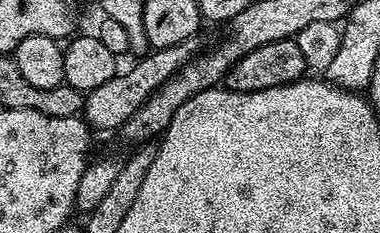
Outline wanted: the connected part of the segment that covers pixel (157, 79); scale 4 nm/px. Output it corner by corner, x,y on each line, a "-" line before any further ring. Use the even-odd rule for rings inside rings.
191,41
177,44
174,47
153,49
143,55
129,72
117,73
114,77
98,86
96,90
87,93
83,99
82,117
93,130
119,129
124,122
136,112
152,93
163,85
168,78
179,71
195,53
196,48

